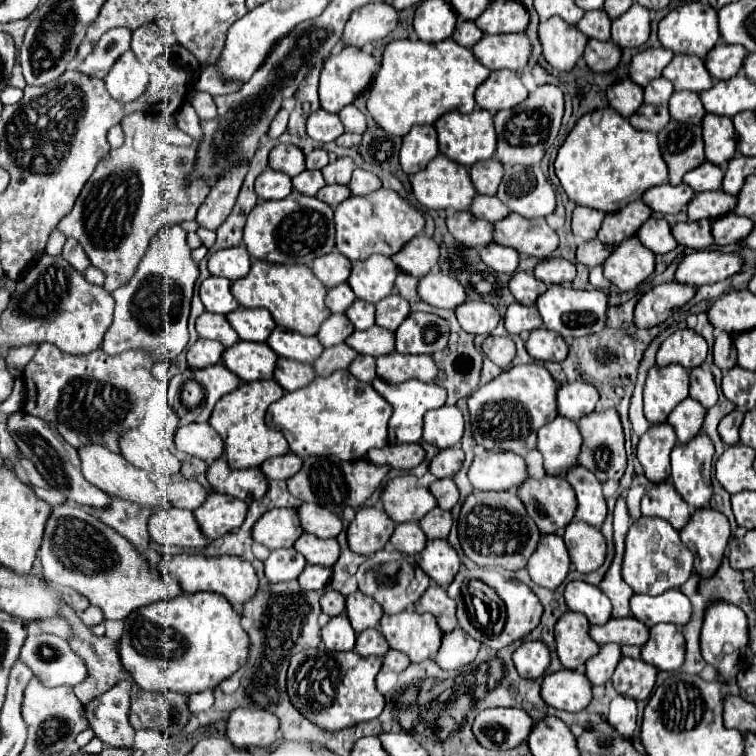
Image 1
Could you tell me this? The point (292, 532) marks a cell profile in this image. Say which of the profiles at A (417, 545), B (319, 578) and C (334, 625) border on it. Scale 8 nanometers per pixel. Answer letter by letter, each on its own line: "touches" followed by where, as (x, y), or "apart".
A: apart
B: apart
C: apart

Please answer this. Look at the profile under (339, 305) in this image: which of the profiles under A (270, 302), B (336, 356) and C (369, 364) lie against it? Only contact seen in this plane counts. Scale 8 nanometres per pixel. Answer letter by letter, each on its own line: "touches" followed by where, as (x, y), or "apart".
A: touches (325, 303)
B: apart
C: apart

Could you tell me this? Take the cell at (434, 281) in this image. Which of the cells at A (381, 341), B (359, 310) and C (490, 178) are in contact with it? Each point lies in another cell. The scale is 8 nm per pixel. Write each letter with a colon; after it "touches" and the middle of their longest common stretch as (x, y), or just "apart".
A: apart
B: apart
C: apart

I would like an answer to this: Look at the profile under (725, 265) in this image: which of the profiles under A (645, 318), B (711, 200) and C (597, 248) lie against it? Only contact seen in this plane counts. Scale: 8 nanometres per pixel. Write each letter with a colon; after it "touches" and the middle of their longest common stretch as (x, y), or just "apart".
A: touches (684, 284)
B: apart
C: apart

